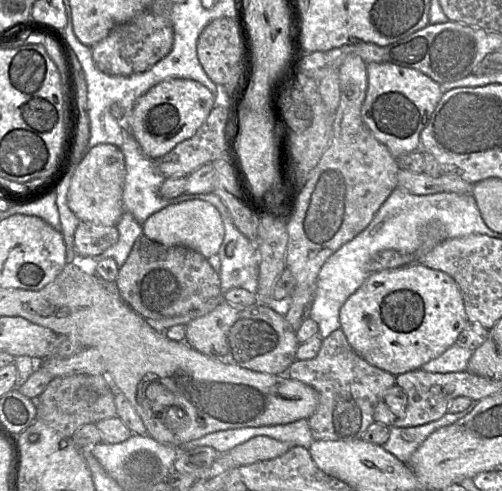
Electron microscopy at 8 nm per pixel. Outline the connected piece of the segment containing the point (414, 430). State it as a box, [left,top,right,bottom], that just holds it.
[382,401,474,464]

